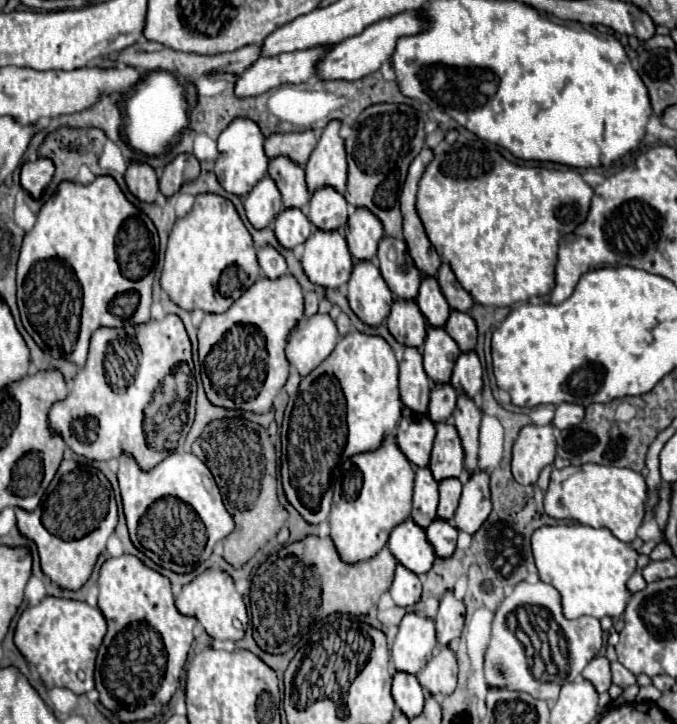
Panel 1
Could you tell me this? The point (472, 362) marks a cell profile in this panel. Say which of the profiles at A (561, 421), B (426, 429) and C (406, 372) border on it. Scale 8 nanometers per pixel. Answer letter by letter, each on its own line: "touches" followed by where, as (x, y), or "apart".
A: apart
B: apart
C: apart

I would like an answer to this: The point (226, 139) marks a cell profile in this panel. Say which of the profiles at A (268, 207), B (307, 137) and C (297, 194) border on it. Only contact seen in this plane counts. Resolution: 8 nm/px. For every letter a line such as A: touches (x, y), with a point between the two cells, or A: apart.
A: touches (255, 184)
B: touches (264, 149)
C: touches (267, 165)

